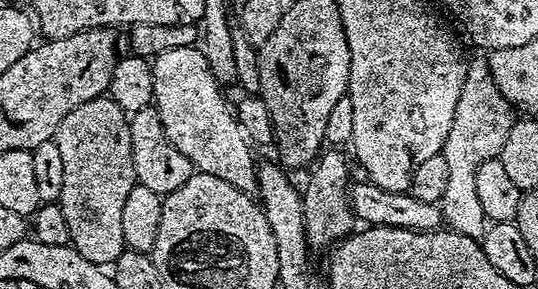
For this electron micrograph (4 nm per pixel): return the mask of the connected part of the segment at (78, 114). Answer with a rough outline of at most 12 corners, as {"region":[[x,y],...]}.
{"region":[[110,96],[61,120],[71,246],[107,268],[136,186],[131,123]]}

